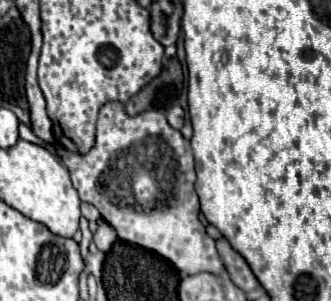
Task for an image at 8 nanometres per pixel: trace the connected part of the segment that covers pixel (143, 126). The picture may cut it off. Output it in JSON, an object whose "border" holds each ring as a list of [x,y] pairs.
{"border":[[[108,102],[100,108],[96,146],[88,154],[82,156],[64,148],[58,148],[56,152],[70,170],[80,198],[100,210],[102,218],[116,230],[118,238],[158,252],[184,274],[208,272],[220,276],[226,272],[224,262],[216,250],[216,242],[206,234],[204,224],[200,222],[200,204],[194,192],[196,172],[190,140],[186,140],[180,130],[174,130],[160,110],[146,110],[132,118],[124,112],[120,102]]]}

